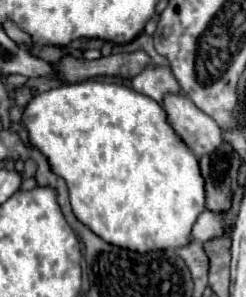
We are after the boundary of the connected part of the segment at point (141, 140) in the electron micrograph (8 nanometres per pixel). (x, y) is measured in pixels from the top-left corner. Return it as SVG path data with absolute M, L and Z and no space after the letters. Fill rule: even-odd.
M88 80L52 88L30 100L24 110L24 124L32 146L44 152L52 172L66 180L74 216L108 244L146 254L192 242L192 226L206 210L204 178L198 158L172 130L156 100L124 84Z

